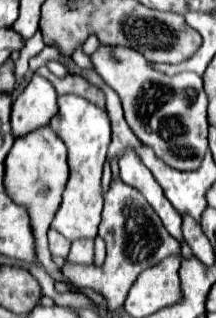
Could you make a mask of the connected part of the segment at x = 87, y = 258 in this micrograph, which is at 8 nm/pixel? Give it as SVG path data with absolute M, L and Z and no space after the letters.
M80 239L72 243L70 255L68 255L70 263L80 263L80 265L92 265L94 263L94 239Z

